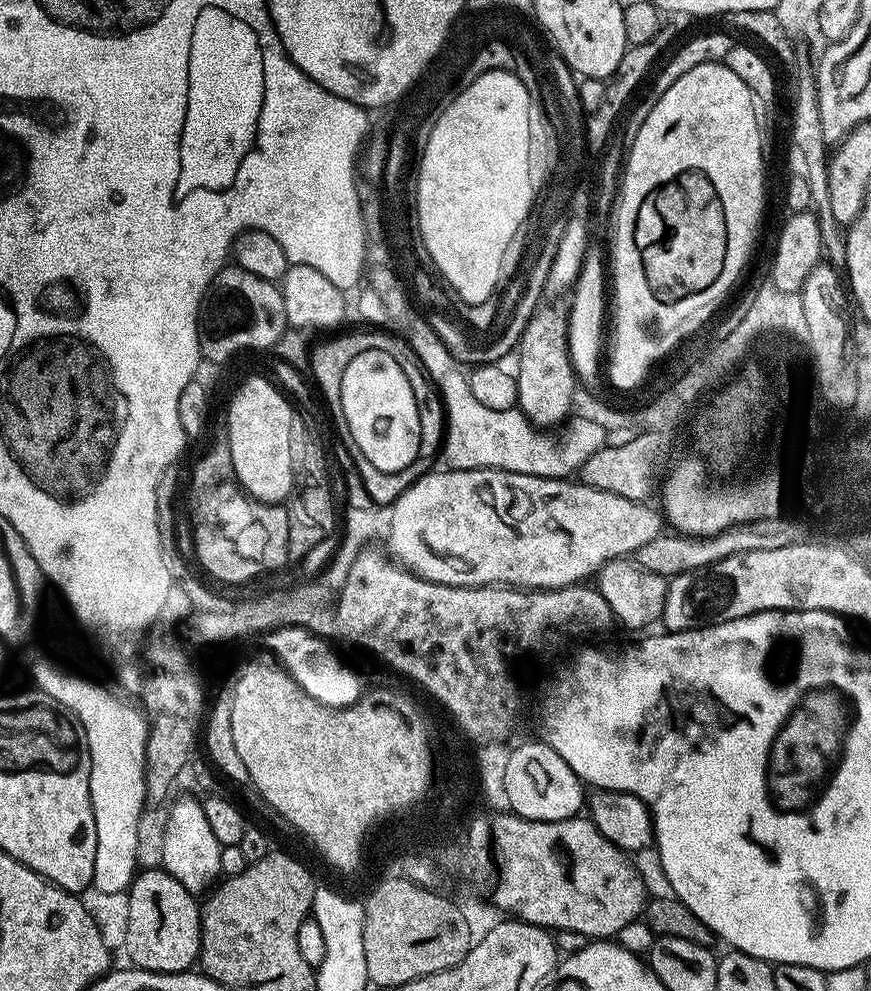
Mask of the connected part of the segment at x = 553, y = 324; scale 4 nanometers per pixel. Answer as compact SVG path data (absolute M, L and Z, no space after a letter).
M560 302L553 304L556 304L553 308L540 306L533 313L519 340L520 365L514 368L517 405L524 417L541 430L555 429L569 419L568 407L573 407L578 392L576 373L572 371L572 359L568 353L569 309L565 305L563 308Z

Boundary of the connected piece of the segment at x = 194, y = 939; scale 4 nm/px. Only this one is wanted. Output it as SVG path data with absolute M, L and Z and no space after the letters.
M160 866L141 871L133 879L126 893L129 900L129 916L124 924L124 950L129 952L133 965L147 972L189 971L197 963L200 954L201 905L197 897Z

